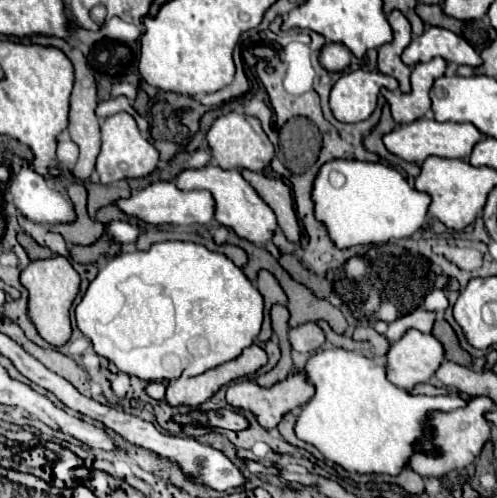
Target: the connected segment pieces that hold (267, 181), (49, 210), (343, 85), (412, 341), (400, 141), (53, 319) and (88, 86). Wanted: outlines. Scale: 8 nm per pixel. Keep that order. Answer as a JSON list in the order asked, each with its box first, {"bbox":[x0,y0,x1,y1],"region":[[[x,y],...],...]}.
[{"bbox":[241,170,299,242],"region":[[[241,170],[241,174],[255,188],[255,192],[271,206],[285,238],[289,242],[299,242],[299,222],[293,210],[289,186],[281,178],[267,178],[261,172]]]},{"bbox":[9,164,77,224],"region":[[[27,164],[12,177],[9,191],[15,206],[35,224],[67,224],[77,218],[71,200],[53,190],[49,182]]]},{"bbox":[331,70,399,122],"region":[[[353,70],[343,74],[331,90],[331,110],[339,122],[361,122],[377,106],[381,88],[396,90],[399,84],[392,76],[379,71]]]},{"bbox":[387,330,445,388],"region":[[[409,330],[401,340],[391,344],[391,350],[387,354],[387,368],[389,368],[387,378],[399,388],[413,388],[417,384],[427,382],[441,366],[443,358],[445,358],[445,348],[433,334],[421,334],[417,330]]]},{"bbox":[383,118,481,164],"region":[[[421,118],[413,124],[403,124],[395,128],[393,132],[383,136],[383,142],[387,150],[407,162],[423,164],[429,156],[441,156],[441,158],[469,158],[473,146],[481,140],[481,132],[473,124],[455,124],[455,122],[437,122],[435,118]]]},{"bbox":[21,256,81,346],"region":[[[63,256],[35,260],[21,272],[21,284],[29,290],[29,316],[33,318],[41,338],[47,340],[51,346],[63,346],[71,338],[69,308],[81,284],[77,270]]]},{"bbox":[59,40,101,180],"region":[[[59,40],[59,50],[73,62],[75,66],[75,88],[73,88],[73,94],[71,94],[71,112],[69,112],[69,134],[71,134],[71,140],[79,146],[81,154],[79,154],[79,160],[73,168],[73,178],[77,180],[89,180],[93,170],[95,170],[95,160],[97,160],[97,154],[99,154],[99,146],[101,146],[101,134],[99,134],[99,120],[95,116],[95,106],[97,106],[97,86],[95,86],[95,78],[87,66],[87,60],[83,56],[81,50],[73,48],[69,42],[65,40]]]}]

